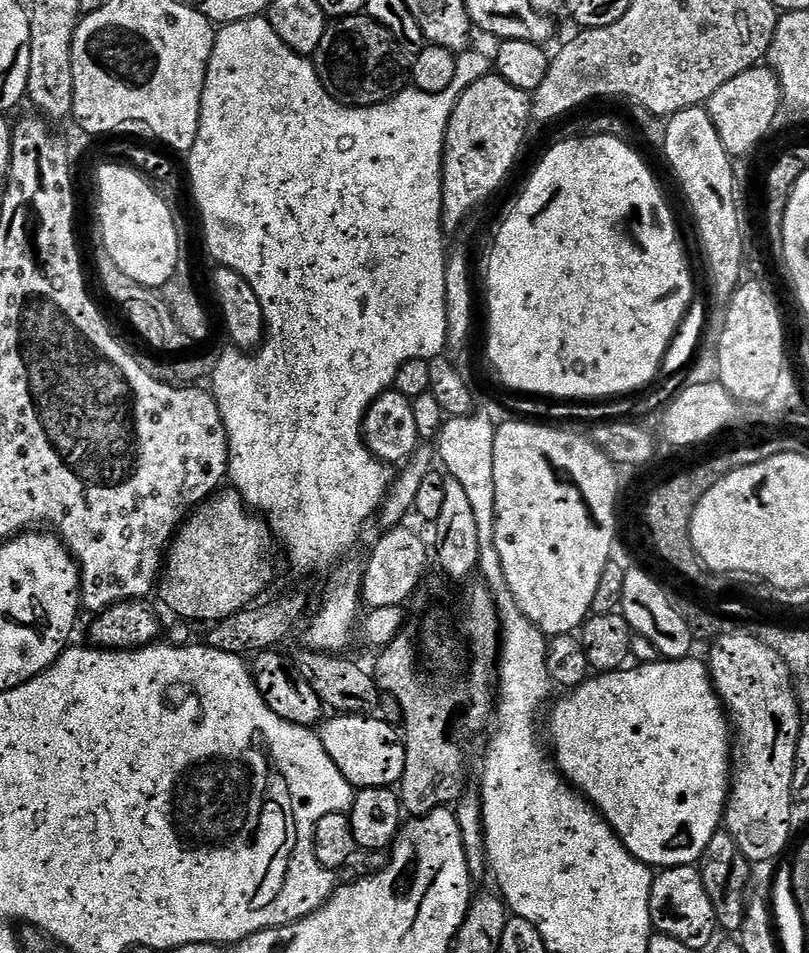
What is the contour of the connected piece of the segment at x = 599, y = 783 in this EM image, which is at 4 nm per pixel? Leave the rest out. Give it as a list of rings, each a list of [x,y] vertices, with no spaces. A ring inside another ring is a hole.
[[[657,658],[651,662],[640,662],[635,666],[637,668],[628,668],[629,666],[621,666],[611,672],[601,672],[593,675],[591,678],[577,683],[575,687],[568,692],[556,705],[552,708],[552,713],[548,716],[548,736],[552,739],[552,748],[550,744],[550,752],[554,757],[554,763],[561,776],[571,787],[575,788],[589,804],[593,804],[596,807],[597,812],[603,816],[604,820],[612,829],[616,832],[616,837],[624,843],[626,850],[630,850],[630,854],[634,858],[638,858],[646,865],[651,866],[653,869],[659,870],[661,868],[673,868],[679,864],[691,864],[695,865],[699,861],[700,855],[706,850],[706,846],[710,842],[710,838],[721,827],[724,818],[724,803],[727,800],[727,784],[730,779],[730,725],[728,717],[724,711],[724,705],[719,696],[716,694],[715,688],[712,687],[712,679],[708,675],[706,664],[703,659],[692,660],[693,658],[685,658],[683,660],[665,660],[663,658]]]

